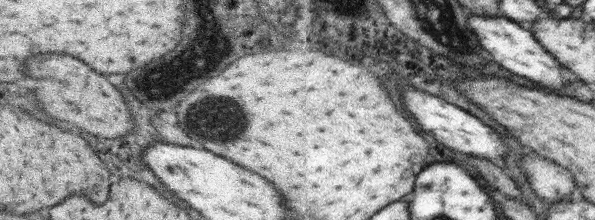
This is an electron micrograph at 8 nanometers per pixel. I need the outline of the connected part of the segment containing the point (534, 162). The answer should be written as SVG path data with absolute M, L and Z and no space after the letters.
M534 155L522 156L521 165L535 193L547 203L579 194L574 173L563 165Z

